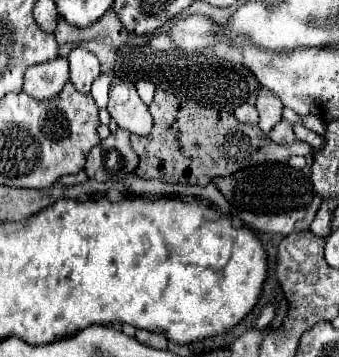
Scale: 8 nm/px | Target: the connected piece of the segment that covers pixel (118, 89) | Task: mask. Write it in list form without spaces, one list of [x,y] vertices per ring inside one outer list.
[[[113,78],[109,88],[109,106],[111,118],[117,122],[119,128],[137,134],[149,136],[153,128],[153,120],[149,108],[141,102],[135,86],[121,78]]]

